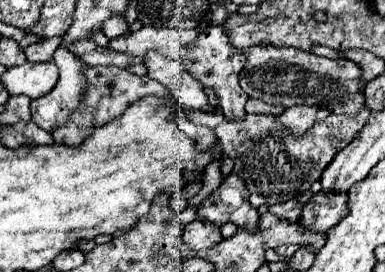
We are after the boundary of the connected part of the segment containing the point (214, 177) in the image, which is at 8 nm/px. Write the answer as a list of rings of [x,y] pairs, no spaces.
[[[212,161],[208,167],[206,167],[206,171],[204,171],[204,187],[202,187],[202,191],[194,197],[194,199],[190,199],[190,203],[188,205],[198,205],[204,197],[208,197],[218,185],[220,185],[220,181],[222,181],[222,173],[220,173],[220,163],[218,161]]]

